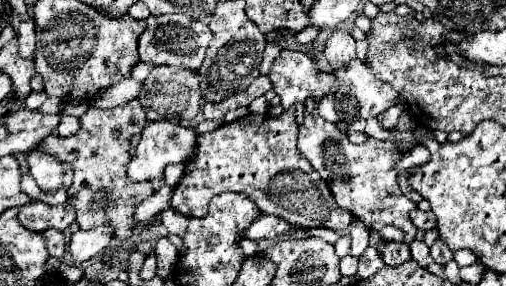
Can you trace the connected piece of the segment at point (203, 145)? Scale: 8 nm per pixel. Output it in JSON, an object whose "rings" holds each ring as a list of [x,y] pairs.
{"rings":[[[294,107],[282,111],[280,117],[248,113],[238,121],[220,125],[212,133],[200,135],[196,159],[188,163],[182,181],[174,187],[172,209],[184,217],[204,217],[214,195],[234,191],[246,193],[262,213],[278,215],[290,225],[344,231],[352,213],[336,205],[328,183],[316,175],[296,149],[296,137],[298,123]]]}

